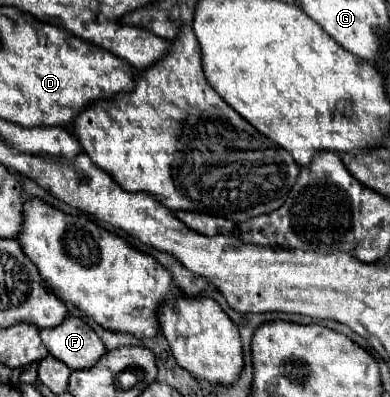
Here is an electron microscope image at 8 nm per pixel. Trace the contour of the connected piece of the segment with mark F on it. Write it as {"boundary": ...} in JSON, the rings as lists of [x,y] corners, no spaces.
{"boundary":[[[69,316],[55,328],[43,328],[41,340],[49,354],[71,370],[91,368],[107,350],[95,330],[81,318]]]}

